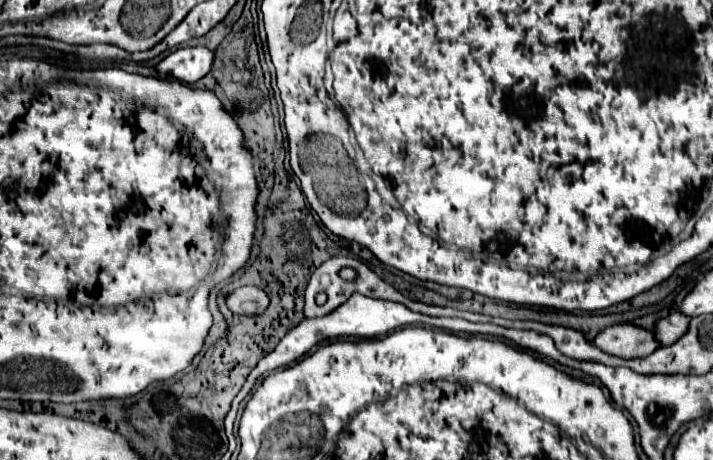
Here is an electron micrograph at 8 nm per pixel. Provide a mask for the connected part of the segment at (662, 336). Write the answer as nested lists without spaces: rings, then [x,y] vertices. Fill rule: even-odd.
[[[681,312],[659,318],[653,324],[653,336],[657,338],[659,346],[671,346],[673,342],[677,342],[677,338],[681,338],[681,334],[685,334],[685,330],[689,328],[689,320],[691,318],[685,318]]]

